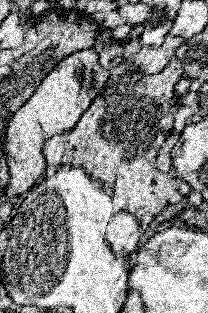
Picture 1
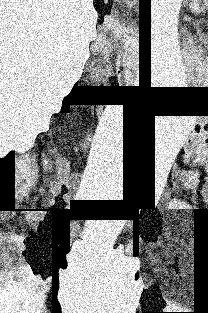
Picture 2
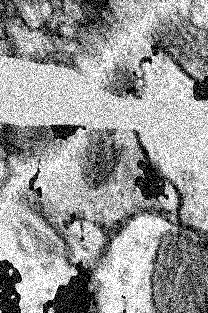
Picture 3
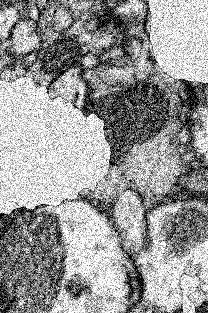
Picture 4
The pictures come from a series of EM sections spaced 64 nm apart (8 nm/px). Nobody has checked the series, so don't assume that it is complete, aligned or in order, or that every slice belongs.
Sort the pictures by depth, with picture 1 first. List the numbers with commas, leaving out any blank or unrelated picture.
1, 3, 2, 4

